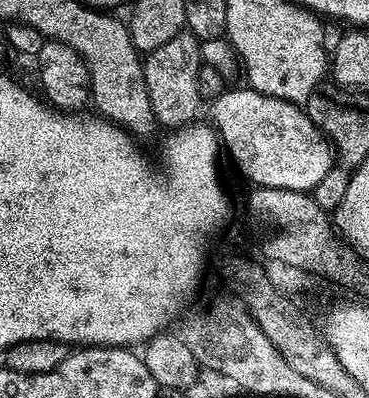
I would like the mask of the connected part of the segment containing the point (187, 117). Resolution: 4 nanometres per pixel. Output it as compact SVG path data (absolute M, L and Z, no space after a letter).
M190 32L173 36L169 44L161 44L161 48L150 51L143 58L143 75L145 88L149 92L149 104L155 113L156 123L160 127L184 128L192 125L199 114L199 89L197 88L197 72L201 65L199 57L200 41Z

